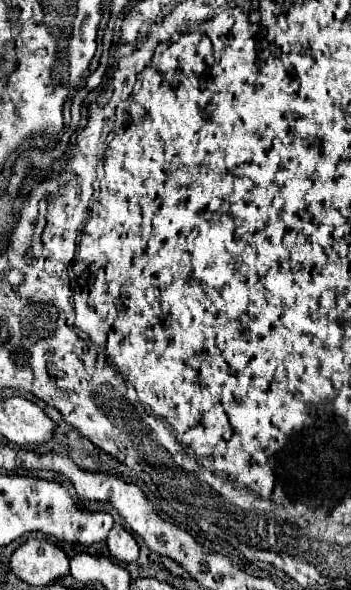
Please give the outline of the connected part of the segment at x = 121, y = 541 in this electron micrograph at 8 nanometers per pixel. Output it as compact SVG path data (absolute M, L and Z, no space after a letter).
M113 523L113 529L109 531L109 537L107 537L107 547L113 557L117 557L119 561L125 561L125 563L133 563L135 557L139 557L137 541L119 523Z

